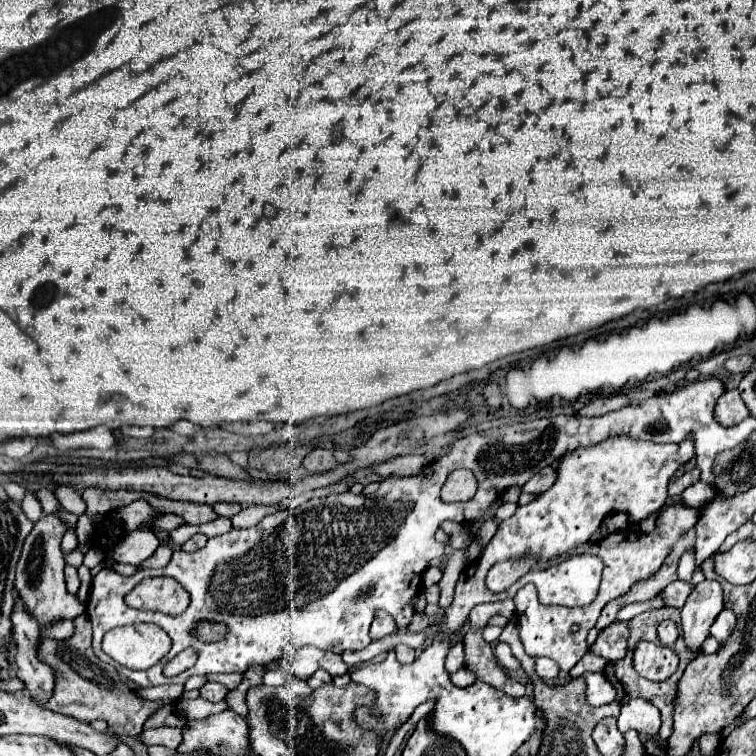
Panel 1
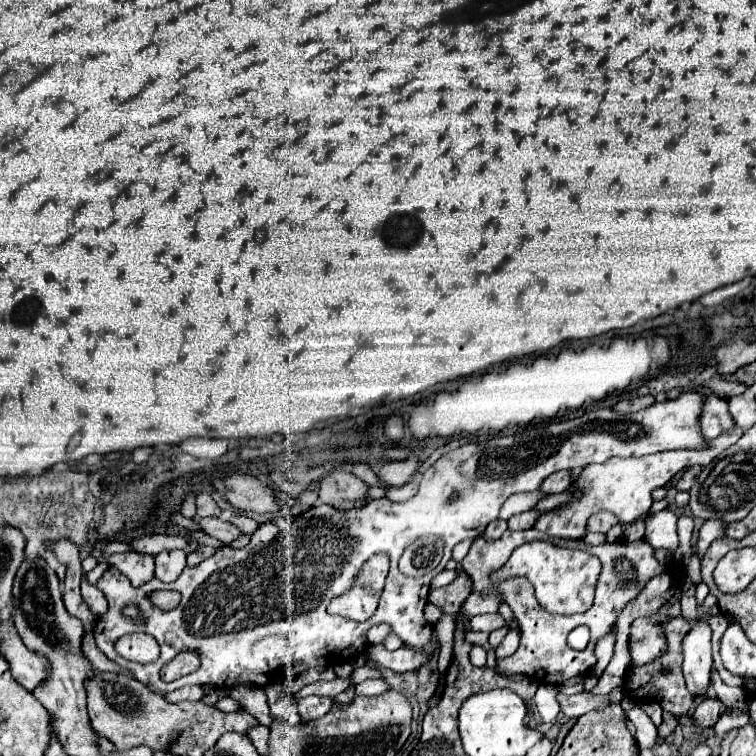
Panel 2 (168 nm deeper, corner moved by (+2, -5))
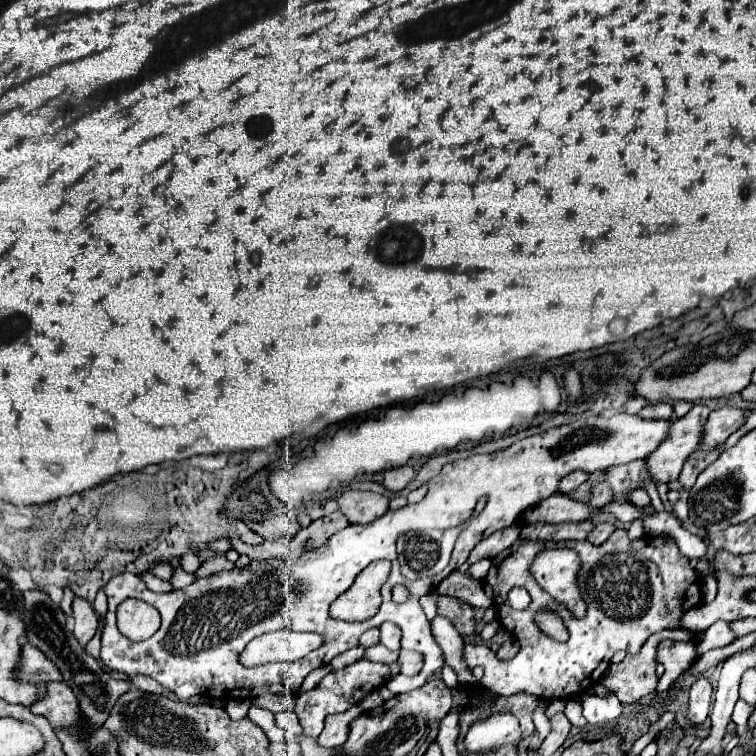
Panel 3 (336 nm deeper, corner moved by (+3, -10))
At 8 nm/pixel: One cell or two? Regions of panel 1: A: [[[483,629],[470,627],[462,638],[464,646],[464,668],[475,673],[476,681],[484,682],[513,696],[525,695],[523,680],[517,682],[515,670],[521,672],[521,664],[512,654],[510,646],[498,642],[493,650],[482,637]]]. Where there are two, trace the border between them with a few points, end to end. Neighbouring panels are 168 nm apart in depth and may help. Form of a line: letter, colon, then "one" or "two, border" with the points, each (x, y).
A: two, border (494, 650), (495, 661), (508, 673), (513, 674)

